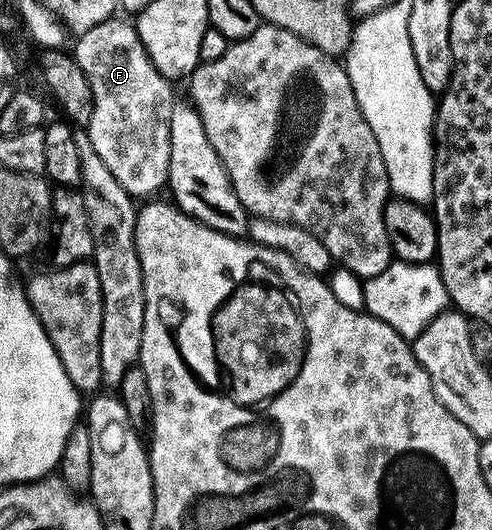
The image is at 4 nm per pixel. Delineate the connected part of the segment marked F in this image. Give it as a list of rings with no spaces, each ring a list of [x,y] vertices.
[[[113,18],[96,24],[95,28],[90,28],[88,32],[79,35],[75,42],[76,46],[72,48],[72,53],[87,77],[89,87],[92,88],[92,116],[86,125],[92,148],[131,197],[148,198],[155,195],[152,193],[161,187],[163,189],[169,181],[167,174],[171,155],[171,129],[168,120],[171,119],[172,108],[176,101],[169,79],[163,77],[152,64],[139,38],[137,27],[131,21],[128,23],[120,18]]]

